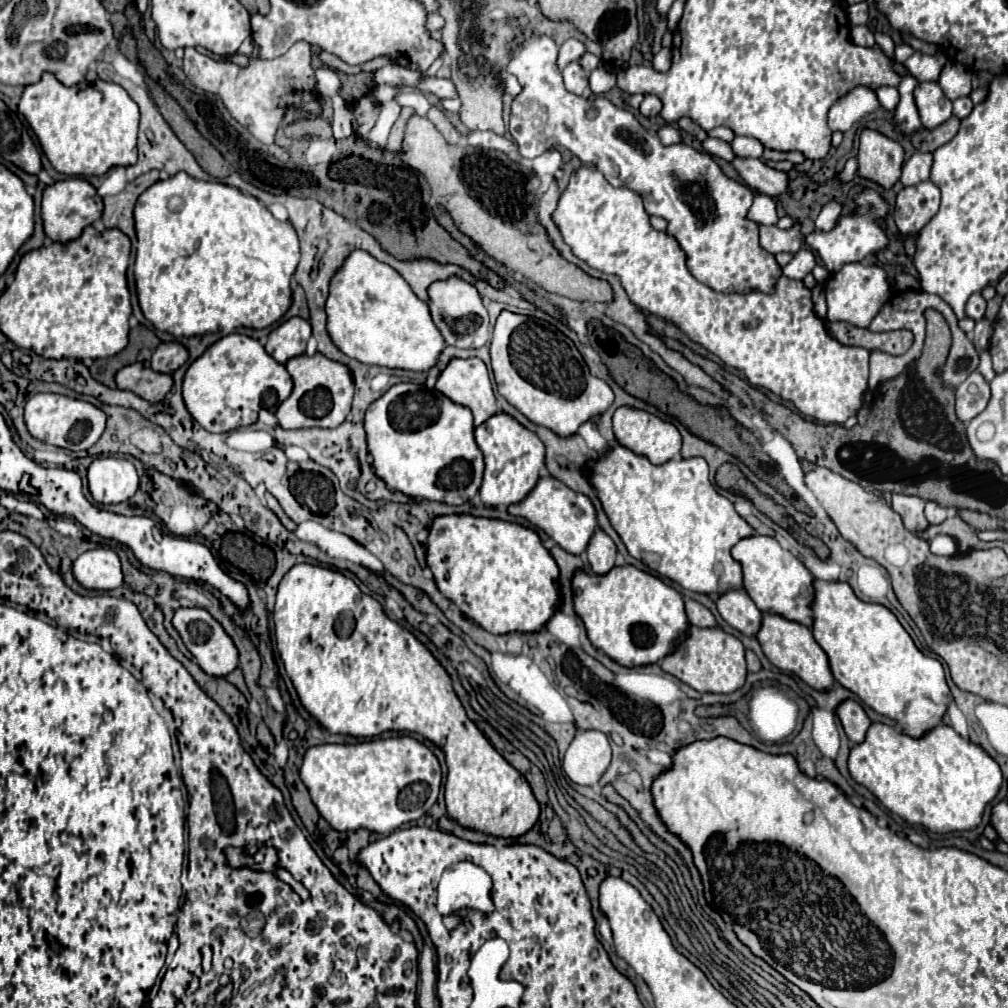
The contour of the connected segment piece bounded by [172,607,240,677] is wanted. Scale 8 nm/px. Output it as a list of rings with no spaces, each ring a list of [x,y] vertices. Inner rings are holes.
[[[178,609],[174,619],[172,619],[174,627],[178,629],[182,641],[186,643],[186,647],[190,649],[190,653],[196,657],[196,663],[214,677],[226,677],[228,673],[232,673],[238,667],[240,661],[240,653],[232,641],[232,637],[224,631],[224,627],[206,611],[206,609]]]

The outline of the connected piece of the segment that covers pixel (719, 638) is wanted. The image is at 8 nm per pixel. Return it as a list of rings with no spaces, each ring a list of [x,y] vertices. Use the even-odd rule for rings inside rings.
[[[690,625],[686,639],[660,661],[660,667],[700,693],[732,693],[746,681],[744,645],[740,639],[722,631],[720,627],[702,629]]]

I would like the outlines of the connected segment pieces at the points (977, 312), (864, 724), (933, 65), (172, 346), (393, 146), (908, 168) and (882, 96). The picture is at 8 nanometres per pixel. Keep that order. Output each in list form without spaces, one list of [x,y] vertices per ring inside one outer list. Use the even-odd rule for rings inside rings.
[[[974,293],[970,295],[968,303],[966,303],[966,317],[974,319],[974,321],[980,321],[984,317],[984,311],[986,311],[986,301],[980,293]]]
[[[846,699],[836,707],[836,715],[842,721],[842,727],[848,735],[848,739],[852,743],[860,743],[864,739],[868,727],[870,727],[870,723],[872,723],[868,719],[868,715],[864,713],[862,705],[856,703],[854,699]]]
[[[914,53],[904,65],[910,69],[910,75],[918,81],[938,81],[938,75],[946,63],[946,57],[930,57],[924,53]],[[942,59],[942,65],[940,65]]]
[[[160,343],[152,353],[152,369],[158,373],[172,373],[188,359],[188,351],[180,343]]]
[[[404,107],[404,111],[402,111],[400,119],[394,123],[394,127],[392,127],[392,131],[390,131],[390,137],[388,137],[388,145],[386,145],[390,151],[400,151],[400,149],[402,149],[402,141],[404,141],[404,127],[406,127],[406,123],[408,123],[410,115],[414,115],[414,111],[412,111],[410,107]]]
[[[916,151],[916,153],[904,163],[900,183],[902,183],[902,185],[916,185],[916,183],[920,183],[920,181],[926,181],[926,179],[930,177],[932,161],[934,161],[932,153],[920,153],[920,151]]]
[[[882,85],[882,87],[876,87],[874,93],[876,93],[876,97],[884,109],[888,109],[888,111],[896,109],[896,105],[898,105],[898,89],[896,87]]]

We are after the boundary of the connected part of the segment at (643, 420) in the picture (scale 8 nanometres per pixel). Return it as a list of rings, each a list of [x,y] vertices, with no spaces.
[[[628,405],[618,407],[614,413],[614,435],[616,435],[616,441],[620,445],[628,447],[630,451],[634,451],[638,455],[648,457],[648,461],[654,465],[660,465],[660,463],[666,463],[670,459],[680,457],[682,435],[676,429],[676,425],[670,421],[662,421],[660,417],[656,417],[648,411],[640,411],[640,409],[634,409]]]

